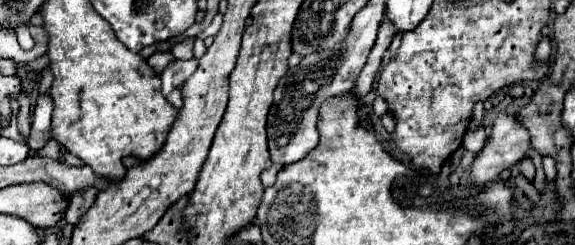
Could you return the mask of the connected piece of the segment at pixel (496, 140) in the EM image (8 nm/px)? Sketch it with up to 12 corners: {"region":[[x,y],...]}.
{"region":[[500,113],[470,165],[472,185],[490,185],[524,159],[528,131]]}

